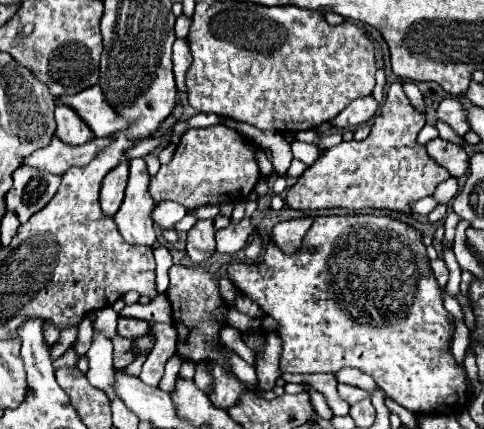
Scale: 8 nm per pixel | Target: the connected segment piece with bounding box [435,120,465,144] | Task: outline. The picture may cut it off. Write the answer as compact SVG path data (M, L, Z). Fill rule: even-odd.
M437 120L437 124L435 124L435 128L439 130L439 136L443 138L443 140L447 140L447 142L453 142L453 144L465 144L465 140L463 140L463 136L459 136L449 124L445 124L443 120Z

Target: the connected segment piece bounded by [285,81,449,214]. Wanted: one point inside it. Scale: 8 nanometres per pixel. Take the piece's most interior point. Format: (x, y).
(389, 171)

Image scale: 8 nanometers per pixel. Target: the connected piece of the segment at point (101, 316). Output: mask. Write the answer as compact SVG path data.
M111 306L101 308L97 312L97 320L95 320L95 330L105 330L107 338L113 338L117 334L117 312L113 312Z

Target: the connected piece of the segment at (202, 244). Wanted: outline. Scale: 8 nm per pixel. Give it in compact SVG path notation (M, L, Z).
M217 214L209 220L199 220L189 232L187 232L187 254L195 264L207 260L215 252L215 230L229 226L231 216Z

